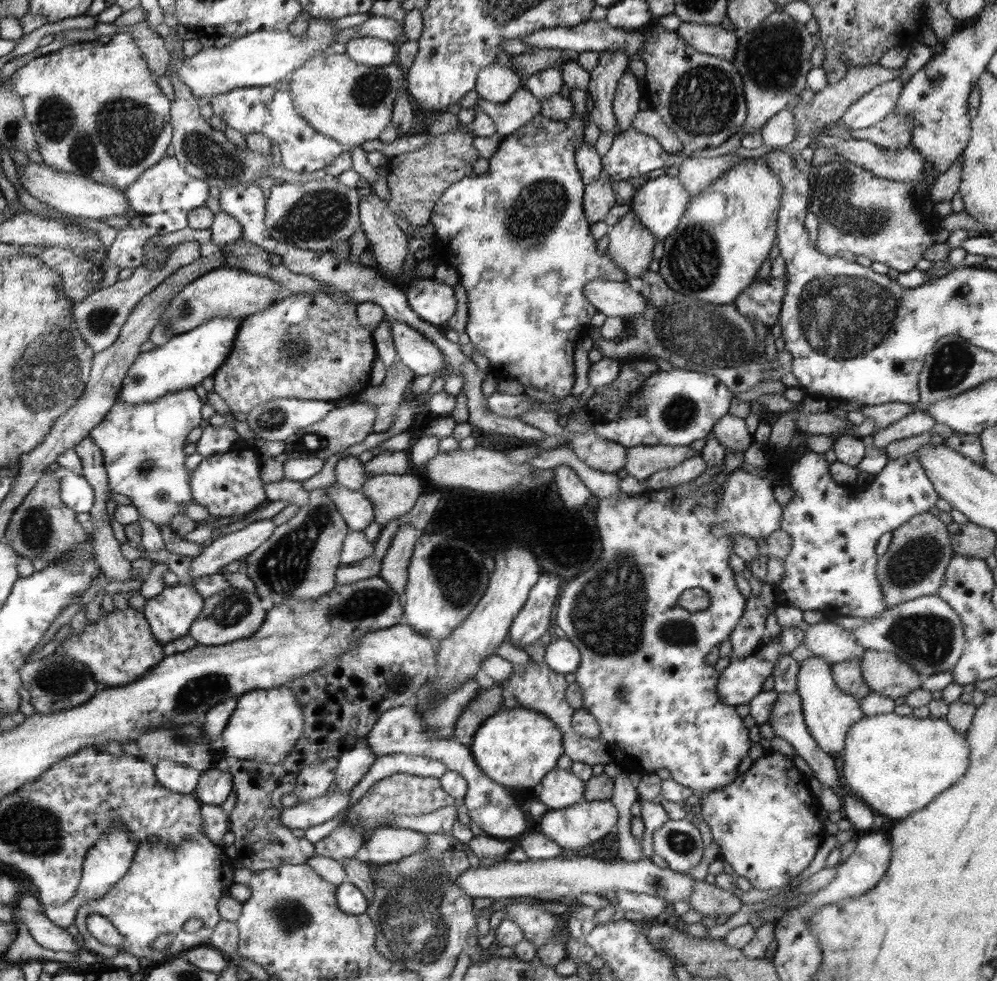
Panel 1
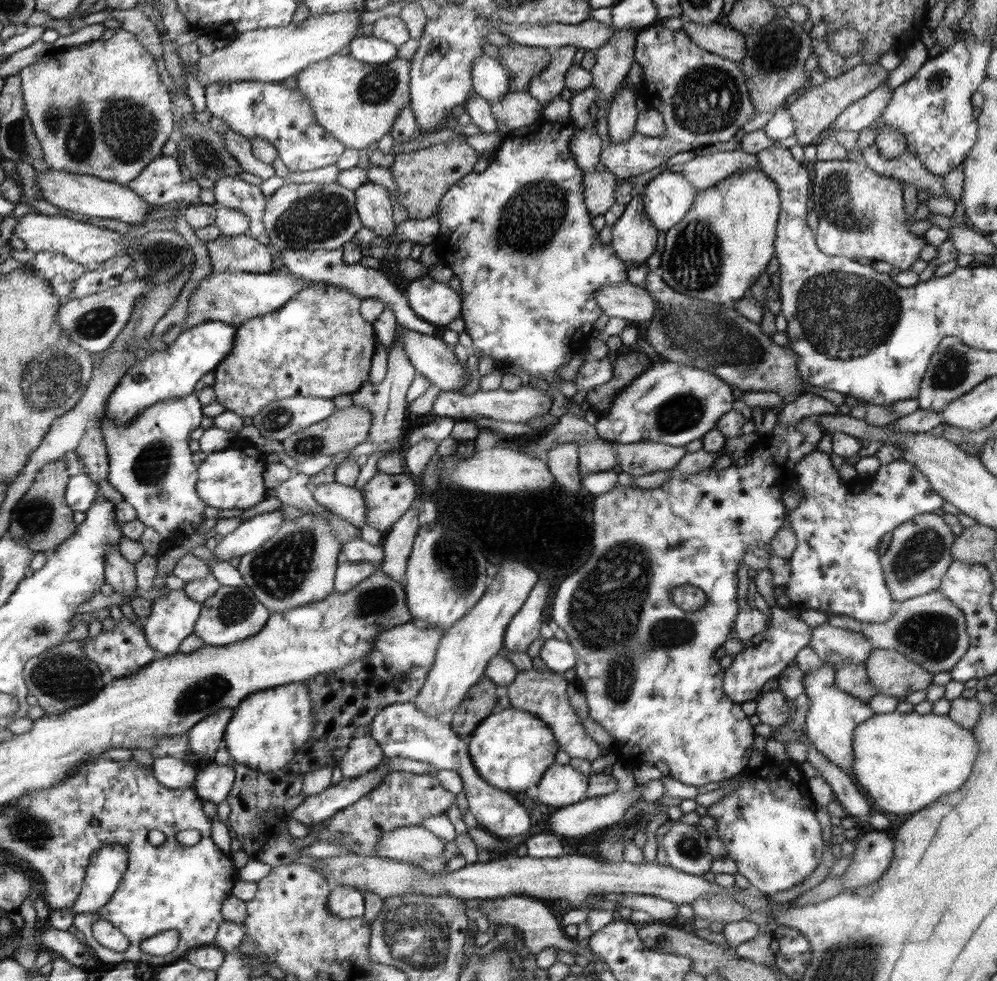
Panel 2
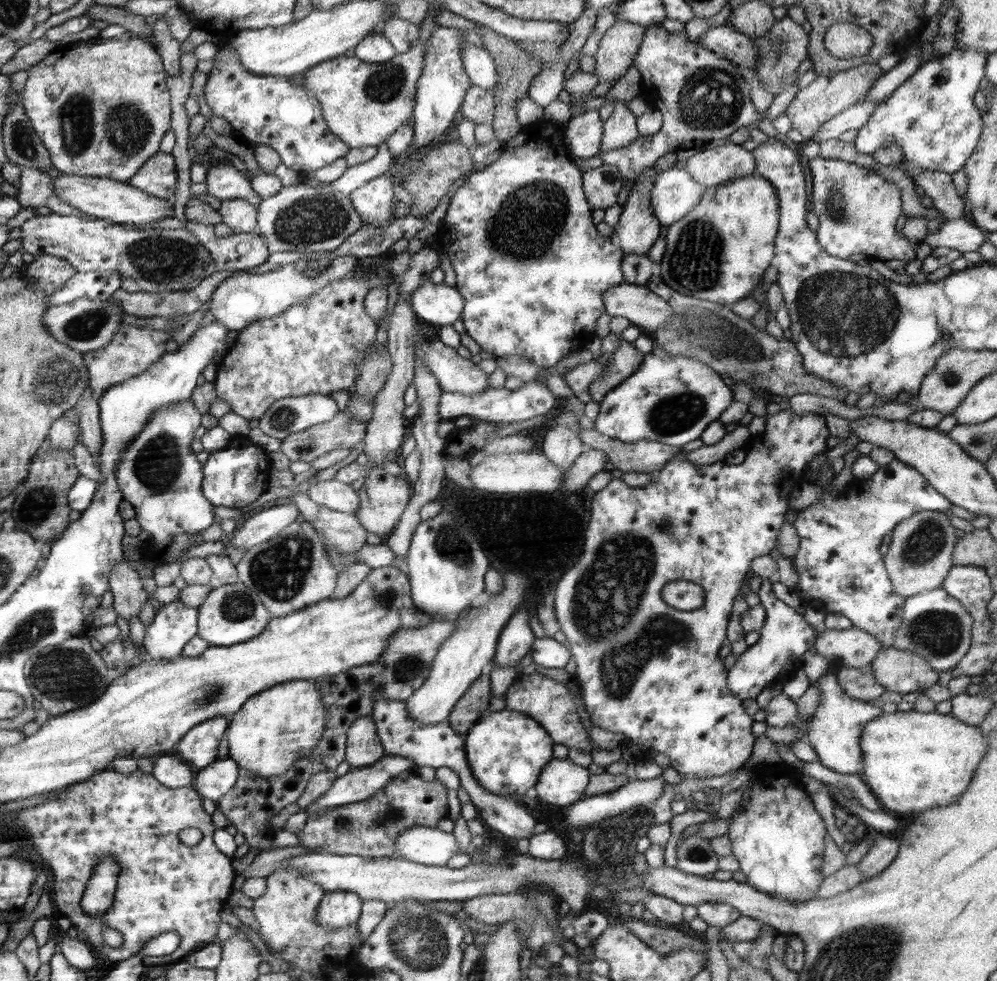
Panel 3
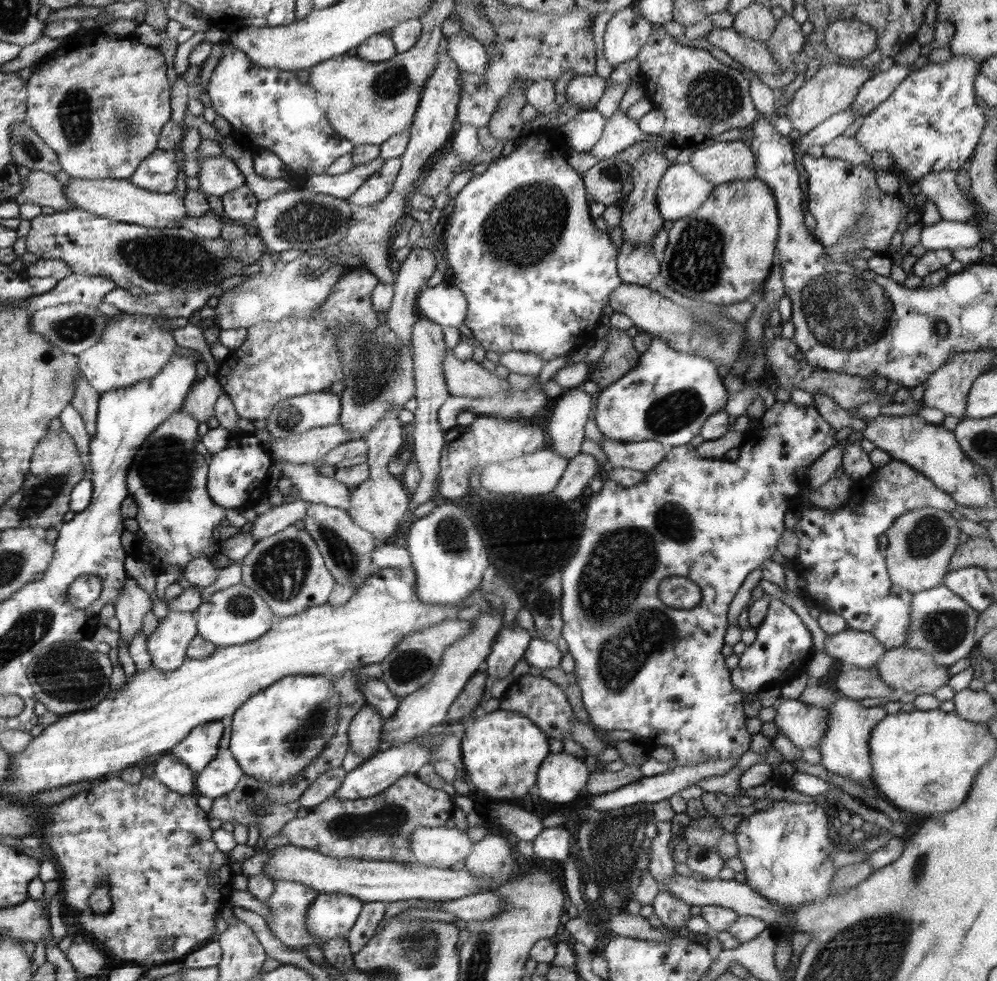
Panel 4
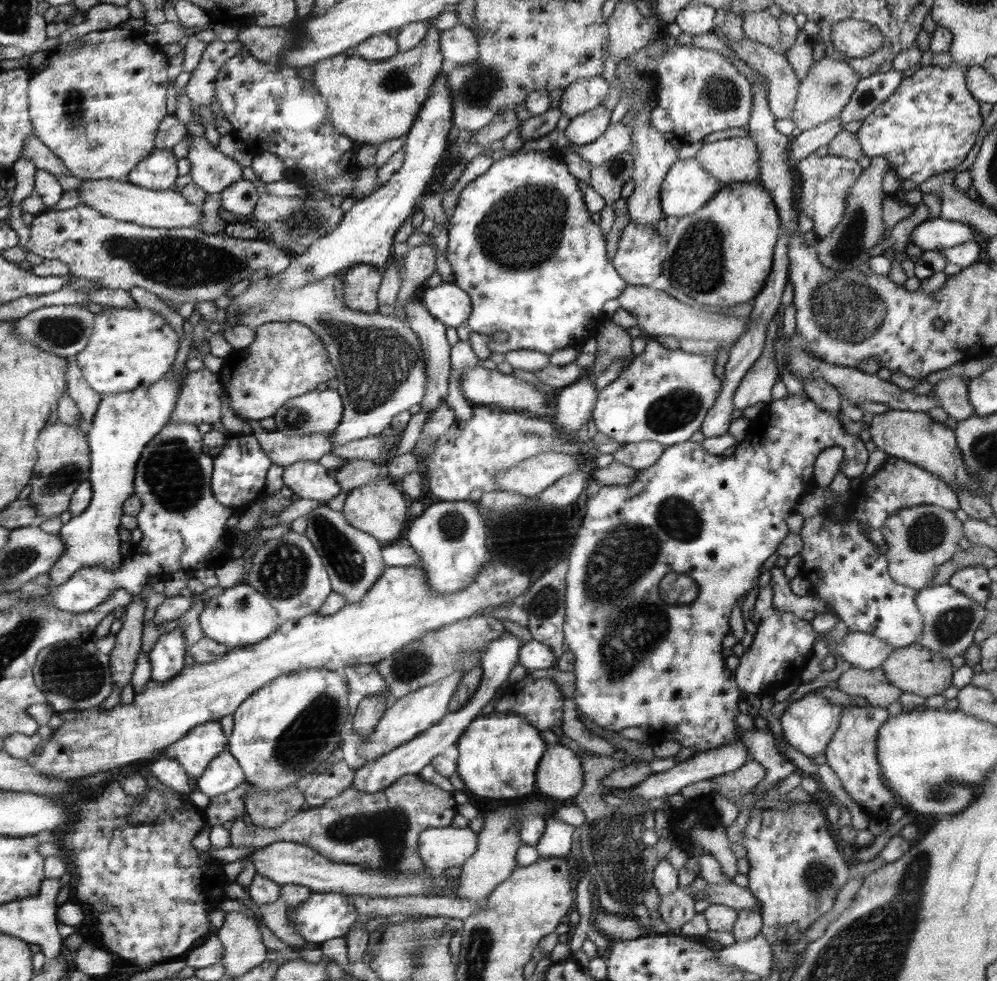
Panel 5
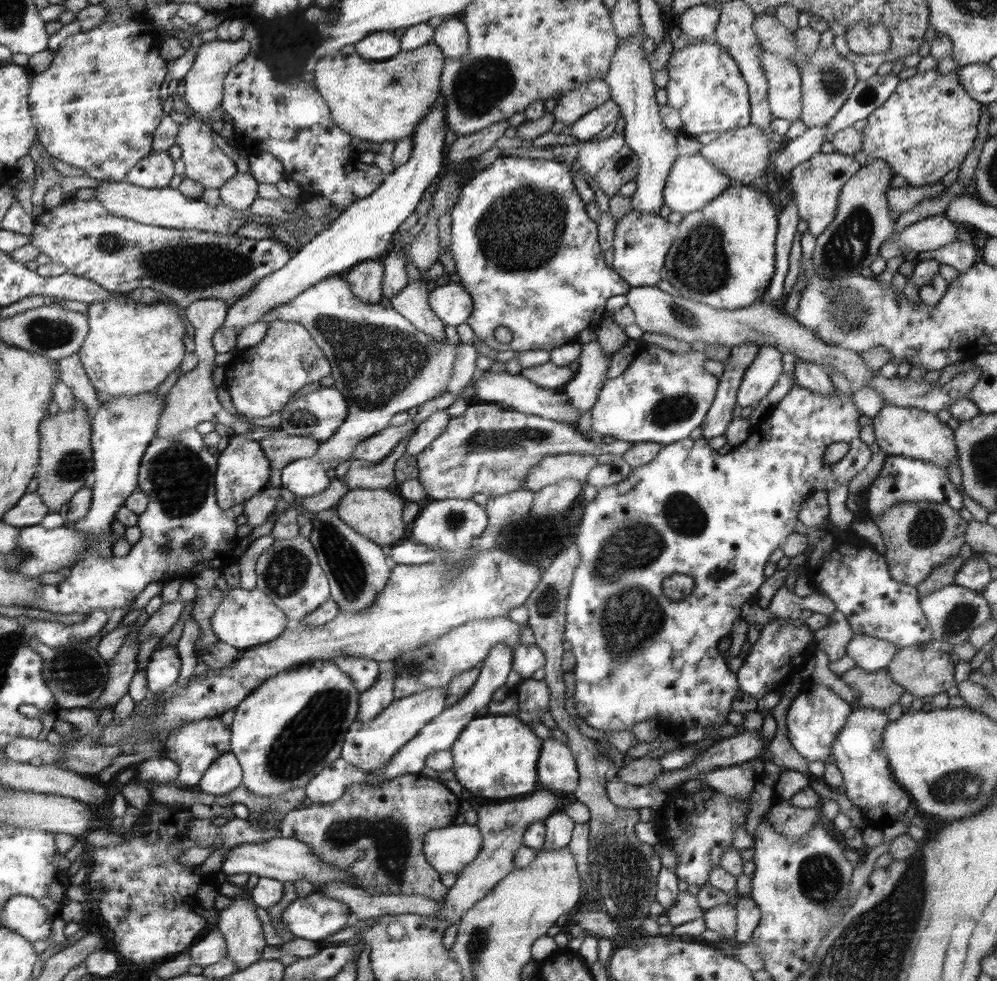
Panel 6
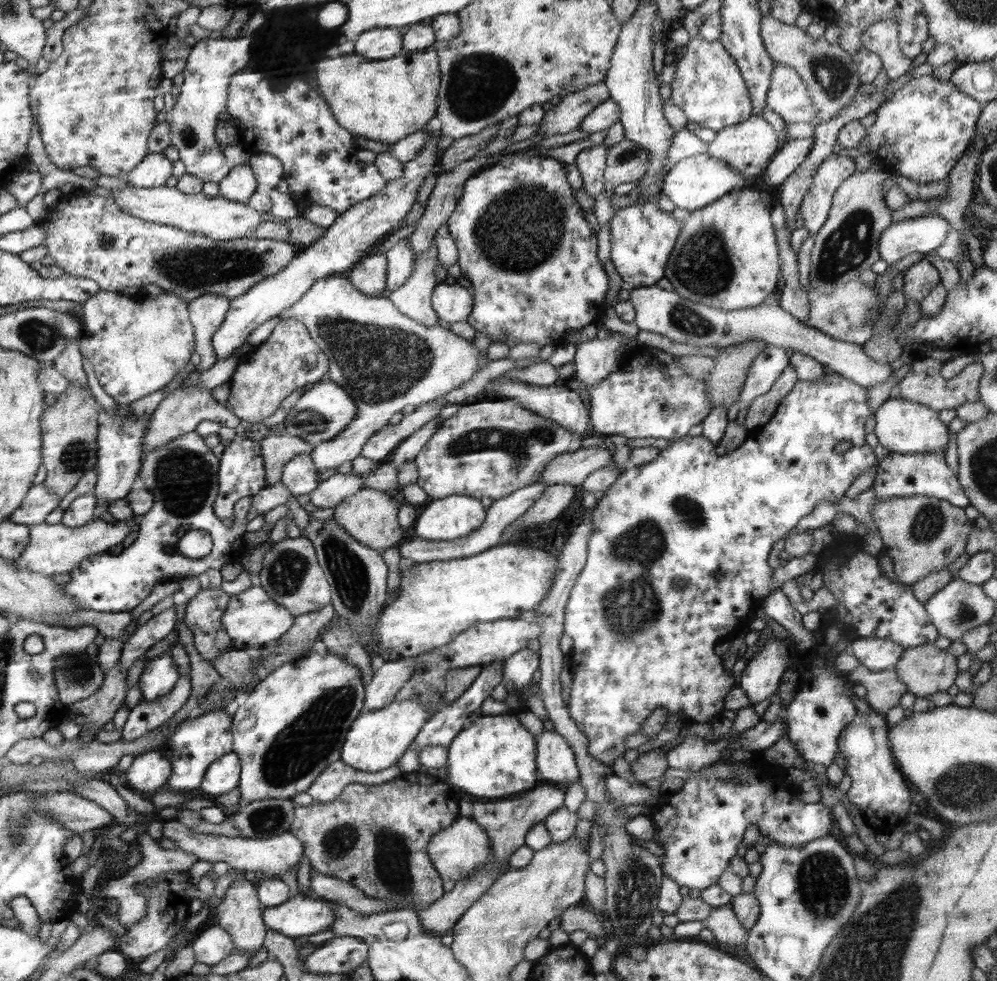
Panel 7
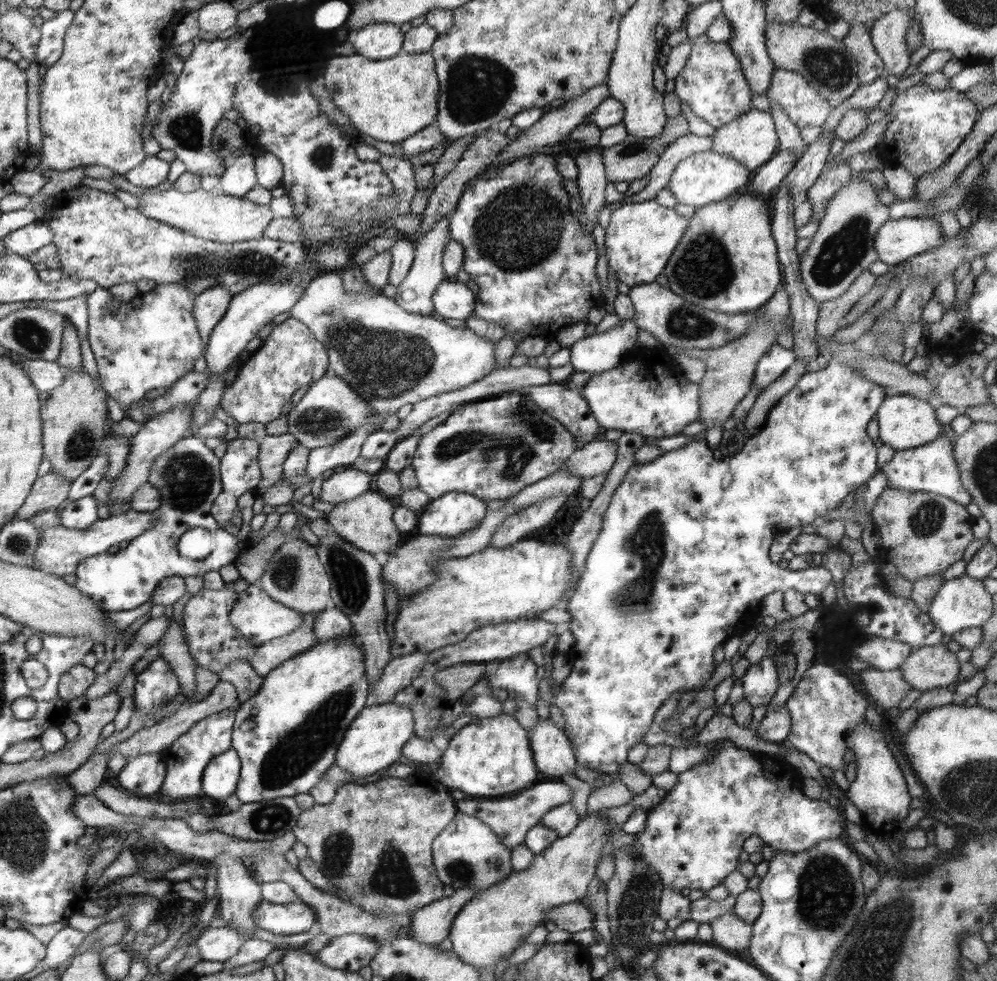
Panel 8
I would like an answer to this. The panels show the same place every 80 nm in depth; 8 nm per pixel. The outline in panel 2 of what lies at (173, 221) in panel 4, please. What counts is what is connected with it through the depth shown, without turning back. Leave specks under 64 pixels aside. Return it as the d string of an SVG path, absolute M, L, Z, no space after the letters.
M49 169L44 173L37 171L37 183L44 200L60 209L83 214L84 219L98 216L98 218L126 222L129 225L139 225L148 218L151 209L134 189L117 182L110 182L108 179Z

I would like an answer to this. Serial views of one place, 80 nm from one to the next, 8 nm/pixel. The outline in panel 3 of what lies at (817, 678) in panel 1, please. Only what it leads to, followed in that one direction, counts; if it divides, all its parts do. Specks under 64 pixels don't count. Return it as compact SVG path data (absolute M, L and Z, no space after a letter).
M823 674L813 685L821 694L821 703L815 709L809 724L808 740L818 755L820 764L840 774L863 772L863 752L860 746L863 726L883 715L883 710L871 702L847 695L834 674Z

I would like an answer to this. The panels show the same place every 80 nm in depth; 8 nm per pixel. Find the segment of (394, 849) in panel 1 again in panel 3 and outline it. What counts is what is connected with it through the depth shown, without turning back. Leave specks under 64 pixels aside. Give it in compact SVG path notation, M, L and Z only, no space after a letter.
M416 826L406 829L397 839L396 857L423 866L444 867L460 851L454 834L434 827Z

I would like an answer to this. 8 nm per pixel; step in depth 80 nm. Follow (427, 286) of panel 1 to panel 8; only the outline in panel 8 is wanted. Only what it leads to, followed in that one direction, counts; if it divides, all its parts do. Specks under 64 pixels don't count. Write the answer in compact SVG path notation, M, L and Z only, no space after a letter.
M456 279L442 281L432 295L434 315L439 318L458 318L465 321L474 314L476 294Z

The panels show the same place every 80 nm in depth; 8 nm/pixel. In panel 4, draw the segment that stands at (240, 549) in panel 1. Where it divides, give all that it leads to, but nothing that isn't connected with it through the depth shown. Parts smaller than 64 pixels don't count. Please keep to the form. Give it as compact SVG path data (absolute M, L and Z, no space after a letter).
M296 498L293 502L283 502L277 507L270 507L270 511L258 514L244 531L252 531L252 537L257 543L260 539L268 538L284 528L292 526L297 520L302 520L306 516L308 503Z

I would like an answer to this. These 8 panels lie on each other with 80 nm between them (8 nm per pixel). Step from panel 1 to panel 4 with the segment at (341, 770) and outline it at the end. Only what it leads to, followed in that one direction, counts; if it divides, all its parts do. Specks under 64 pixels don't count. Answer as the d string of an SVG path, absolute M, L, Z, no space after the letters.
M370 703L361 706L349 725L349 744L357 755L368 760L377 754L382 744L381 728L383 718L381 712Z

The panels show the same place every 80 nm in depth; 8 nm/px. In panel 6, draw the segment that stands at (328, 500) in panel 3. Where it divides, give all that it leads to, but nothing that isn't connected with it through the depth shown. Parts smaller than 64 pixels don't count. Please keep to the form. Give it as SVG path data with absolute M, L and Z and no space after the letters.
M303 458L288 463L282 469L282 485L295 495L309 497L328 490L332 480L326 474L328 465L315 459Z

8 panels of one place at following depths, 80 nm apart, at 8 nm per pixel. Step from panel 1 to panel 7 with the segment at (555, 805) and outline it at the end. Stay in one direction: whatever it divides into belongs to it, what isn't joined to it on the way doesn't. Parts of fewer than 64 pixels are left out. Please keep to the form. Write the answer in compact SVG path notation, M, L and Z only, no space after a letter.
M544 729L535 739L537 771L544 782L564 789L578 782L579 768L566 738L556 731Z

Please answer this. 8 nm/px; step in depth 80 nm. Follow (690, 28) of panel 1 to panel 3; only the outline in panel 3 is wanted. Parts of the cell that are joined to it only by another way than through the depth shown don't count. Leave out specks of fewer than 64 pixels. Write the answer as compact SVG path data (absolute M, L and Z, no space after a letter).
M729 24L710 27L699 39L702 46L736 65L752 69L759 63L758 49L754 40Z

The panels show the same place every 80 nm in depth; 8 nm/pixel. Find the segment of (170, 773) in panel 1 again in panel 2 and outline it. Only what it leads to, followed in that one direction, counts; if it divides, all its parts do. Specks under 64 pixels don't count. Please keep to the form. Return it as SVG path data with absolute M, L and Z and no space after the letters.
M170 755L164 758L154 758L151 769L154 778L159 779L162 786L171 789L192 789L196 784L198 767L182 759Z

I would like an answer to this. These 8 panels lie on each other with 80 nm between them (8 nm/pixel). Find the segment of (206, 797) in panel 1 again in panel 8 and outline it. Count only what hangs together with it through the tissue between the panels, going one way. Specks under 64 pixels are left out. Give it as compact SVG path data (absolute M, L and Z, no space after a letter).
M230 747L218 754L204 768L201 778L201 789L206 796L222 803L235 793L241 771L241 760L238 753Z

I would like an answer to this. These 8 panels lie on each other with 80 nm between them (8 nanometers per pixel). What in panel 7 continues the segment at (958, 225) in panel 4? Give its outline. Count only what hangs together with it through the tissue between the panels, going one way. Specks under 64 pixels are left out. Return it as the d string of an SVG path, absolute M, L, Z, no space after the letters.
M938 215L892 222L879 238L879 255L891 265L912 252L926 255L946 240L951 224Z

